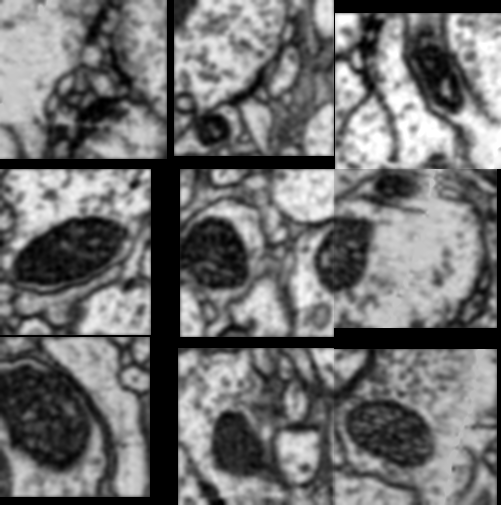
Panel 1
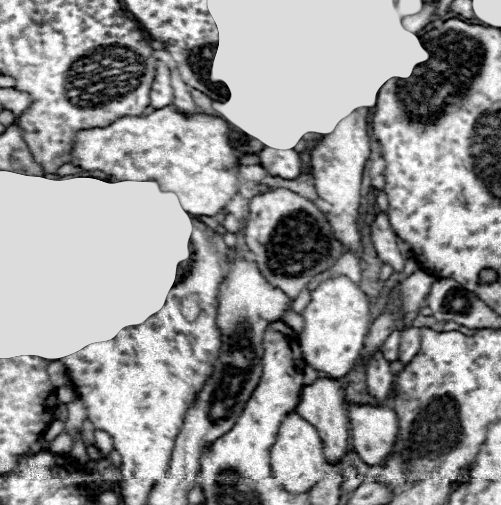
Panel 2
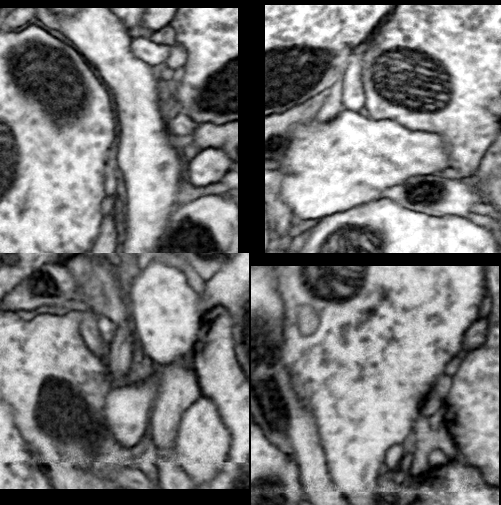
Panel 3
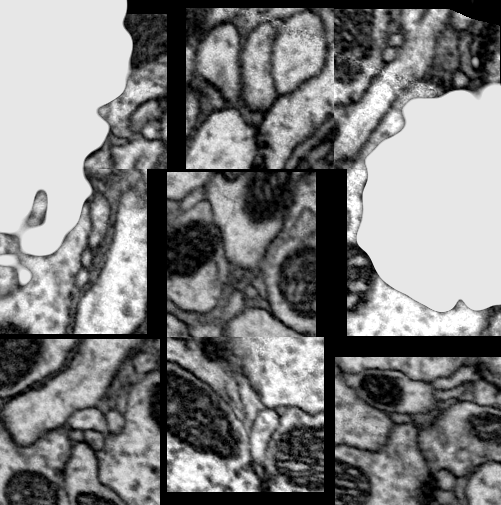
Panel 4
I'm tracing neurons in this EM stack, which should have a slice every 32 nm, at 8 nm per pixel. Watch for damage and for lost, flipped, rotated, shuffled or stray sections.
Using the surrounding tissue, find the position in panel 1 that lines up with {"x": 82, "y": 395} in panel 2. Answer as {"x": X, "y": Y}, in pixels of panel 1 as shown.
{"x": 86, "y": 41}

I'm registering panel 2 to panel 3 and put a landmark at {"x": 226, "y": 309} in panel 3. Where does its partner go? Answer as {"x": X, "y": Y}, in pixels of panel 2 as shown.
{"x": 272, "y": 326}

